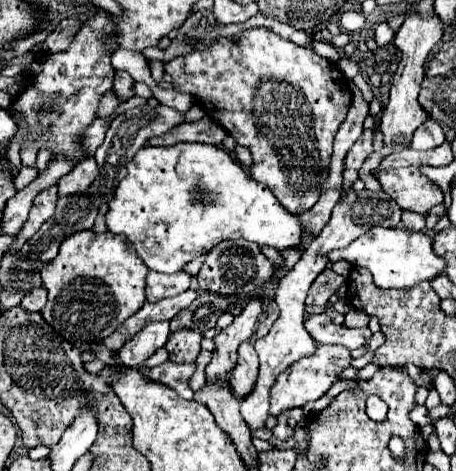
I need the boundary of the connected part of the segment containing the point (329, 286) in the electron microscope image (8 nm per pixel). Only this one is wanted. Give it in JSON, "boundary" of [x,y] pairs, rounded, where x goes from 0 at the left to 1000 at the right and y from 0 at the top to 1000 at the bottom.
{"boundary":[[[715,569],[684,603],[680,624],[671,633],[675,650],[715,650],[724,628],[732,628],[741,620],[741,611],[759,599],[754,586],[737,582],[728,569]]]}

